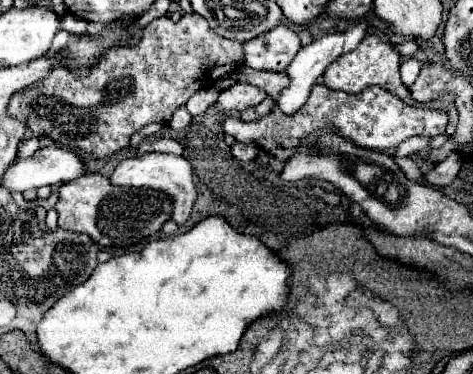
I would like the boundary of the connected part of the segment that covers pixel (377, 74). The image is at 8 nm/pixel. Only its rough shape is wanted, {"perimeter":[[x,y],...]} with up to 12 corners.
{"perimeter":[[370,34],[326,68],[334,90],[378,84],[414,104],[400,80],[402,54]]}

